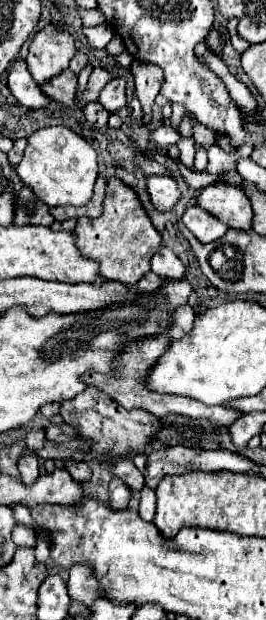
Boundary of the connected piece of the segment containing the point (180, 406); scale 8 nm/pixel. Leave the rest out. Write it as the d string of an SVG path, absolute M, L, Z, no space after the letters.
M162 333L162 335L156 335L156 337L148 337L140 343L132 343L124 349L124 353L118 357L116 361L116 373L114 375L106 375L106 373L96 373L96 371L90 371L90 373L84 373L84 379L88 385L94 385L98 387L100 391L104 391L108 397L112 397L114 401L118 401L122 407L126 409L132 409L132 407L140 407L140 409L146 409L158 417L164 417L166 413L178 413L178 415L186 415L186 417L198 417L198 419L210 419L214 421L214 425L232 425L234 421L238 421L244 413L238 411L238 409L232 409L232 407L208 407L200 401L194 401L190 397L174 397L174 395L166 395L166 393L154 393L148 385L146 385L146 379L148 379L148 373L150 369L154 367L154 363L158 361L158 357L162 357L162 353L166 353L168 345L170 345L170 337L168 333Z

